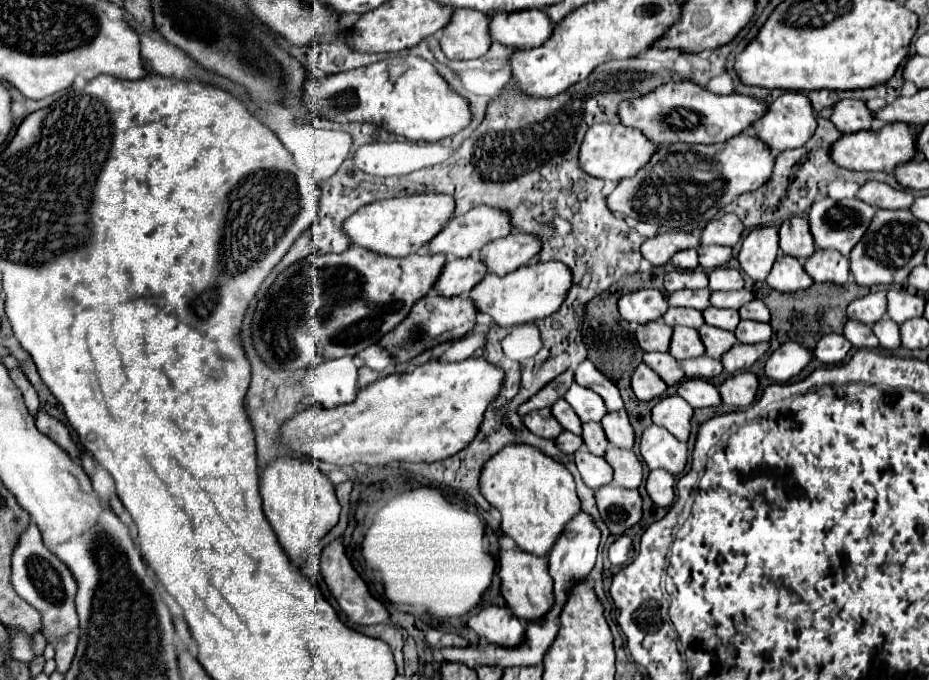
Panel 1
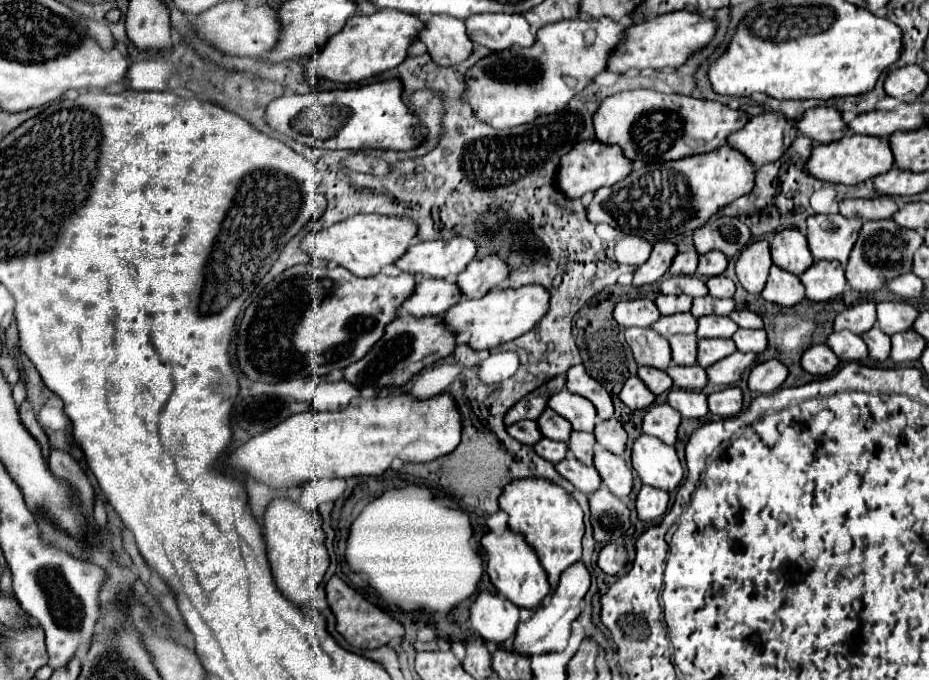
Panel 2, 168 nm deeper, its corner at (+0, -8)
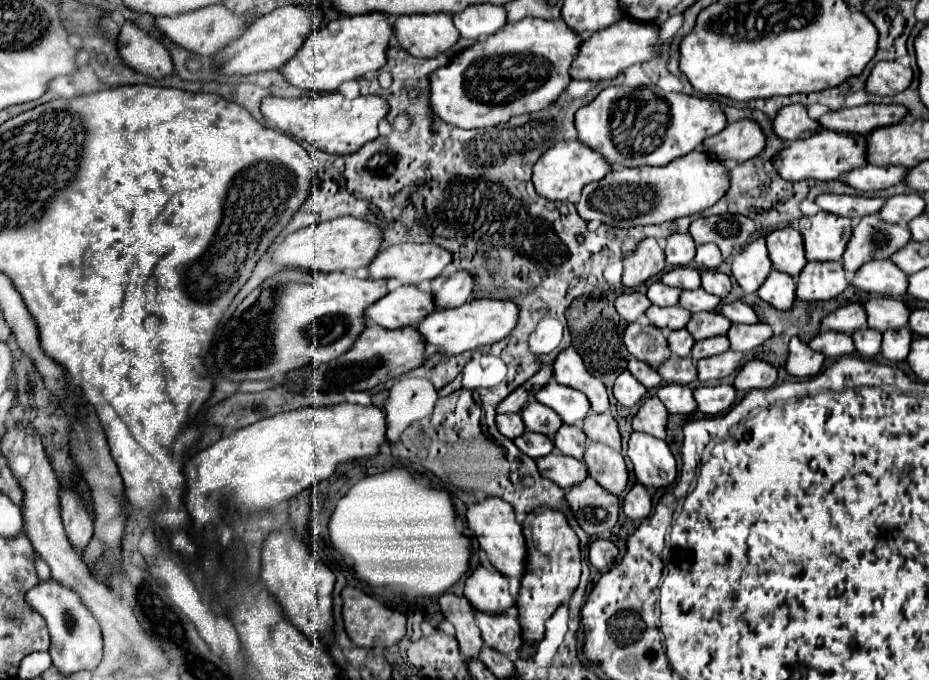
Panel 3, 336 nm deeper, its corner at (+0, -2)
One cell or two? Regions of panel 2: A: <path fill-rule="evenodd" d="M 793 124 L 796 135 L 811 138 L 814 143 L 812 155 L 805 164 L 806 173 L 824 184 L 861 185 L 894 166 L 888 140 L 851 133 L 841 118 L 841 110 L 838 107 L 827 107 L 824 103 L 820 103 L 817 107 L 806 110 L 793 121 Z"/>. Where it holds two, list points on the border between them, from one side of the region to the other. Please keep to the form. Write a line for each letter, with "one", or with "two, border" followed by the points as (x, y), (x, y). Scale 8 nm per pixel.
A: two, border (849, 132), (839, 140), (814, 144)

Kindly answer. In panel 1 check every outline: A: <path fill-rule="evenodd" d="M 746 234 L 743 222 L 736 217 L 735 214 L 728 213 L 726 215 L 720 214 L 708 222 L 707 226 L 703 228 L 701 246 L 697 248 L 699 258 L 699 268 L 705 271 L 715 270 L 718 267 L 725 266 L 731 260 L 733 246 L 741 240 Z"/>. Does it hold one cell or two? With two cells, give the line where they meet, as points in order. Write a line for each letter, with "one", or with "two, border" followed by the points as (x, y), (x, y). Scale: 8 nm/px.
A: two, border (701, 245), (719, 244), (731, 247)

